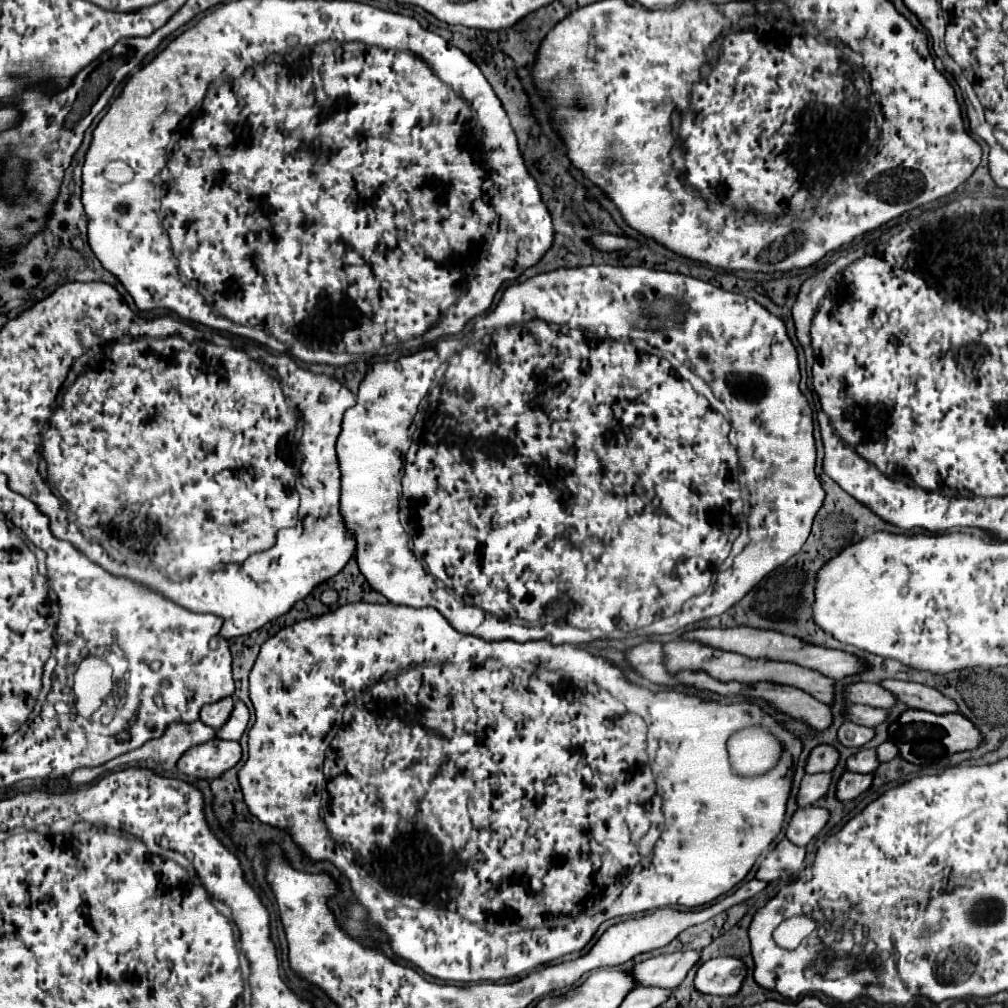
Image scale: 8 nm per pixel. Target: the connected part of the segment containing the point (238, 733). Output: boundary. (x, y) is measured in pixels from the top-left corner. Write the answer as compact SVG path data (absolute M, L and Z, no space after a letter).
M236 699L236 705L234 705L234 711L228 719L228 723L224 723L218 731L216 731L216 737L218 739L226 739L226 741L238 741L242 737L242 733L246 731L246 725L248 725L248 707Z

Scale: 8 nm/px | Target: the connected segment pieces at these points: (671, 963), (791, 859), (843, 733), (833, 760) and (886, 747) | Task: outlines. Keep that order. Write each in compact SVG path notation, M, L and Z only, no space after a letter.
M678 951L672 955L658 955L636 963L632 977L636 987L660 987L674 989L682 983L692 965L700 959L700 951Z
M782 839L772 851L768 851L756 871L756 879L762 877L780 877L780 869L786 873L800 871L806 851L788 839Z
M844 721L838 729L838 741L846 747L854 747L860 749L864 743L868 743L874 737L874 729L870 727L862 727L850 721Z
M818 745L806 759L806 773L830 773L838 763L838 751L830 745Z
M890 741L880 743L880 745L876 747L876 757L878 757L878 761L892 761L894 757L898 757L898 749L896 749L896 745L890 743Z

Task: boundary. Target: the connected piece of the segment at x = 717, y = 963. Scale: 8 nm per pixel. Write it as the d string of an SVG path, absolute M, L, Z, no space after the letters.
M718 957L698 965L694 987L704 995L734 995L738 993L744 975L746 967L740 959Z

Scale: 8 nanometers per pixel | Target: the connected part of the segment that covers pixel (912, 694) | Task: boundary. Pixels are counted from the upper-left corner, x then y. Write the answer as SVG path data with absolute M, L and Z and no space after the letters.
M884 679L880 681L880 687L888 689L894 697L898 697L900 703L906 703L912 709L924 709L932 713L956 713L958 707L952 699L940 695L936 689L912 683L912 681L896 681L896 679Z

